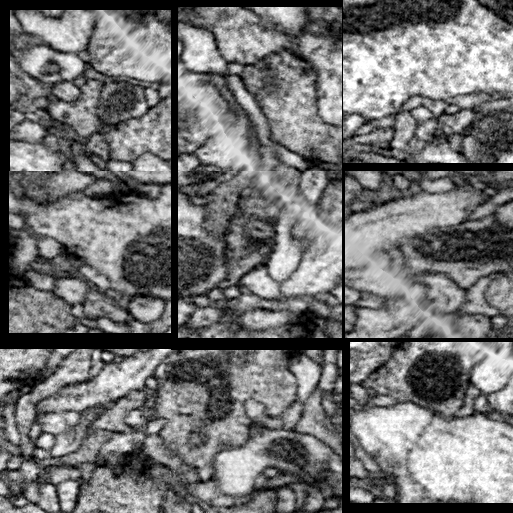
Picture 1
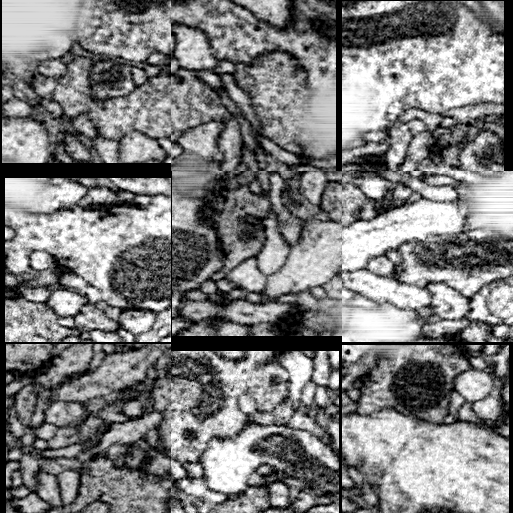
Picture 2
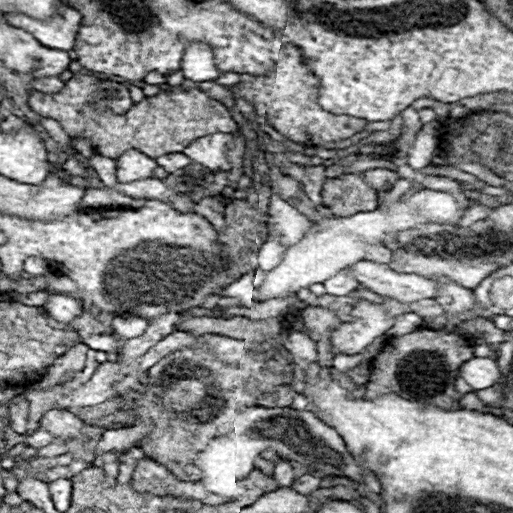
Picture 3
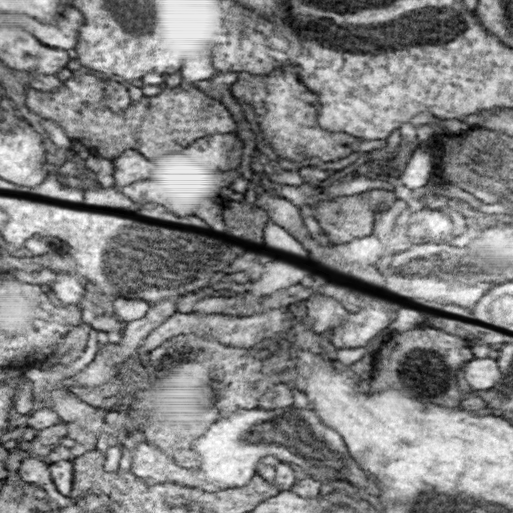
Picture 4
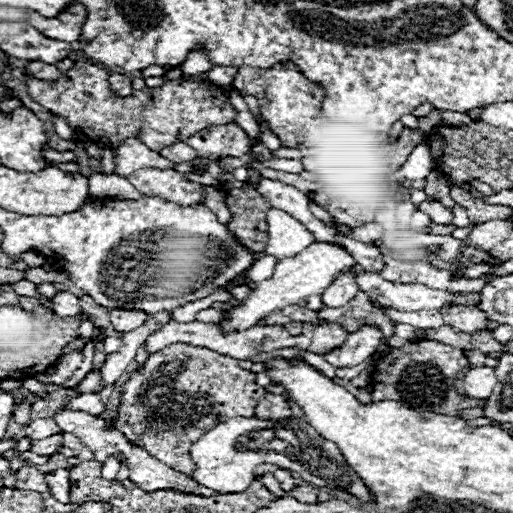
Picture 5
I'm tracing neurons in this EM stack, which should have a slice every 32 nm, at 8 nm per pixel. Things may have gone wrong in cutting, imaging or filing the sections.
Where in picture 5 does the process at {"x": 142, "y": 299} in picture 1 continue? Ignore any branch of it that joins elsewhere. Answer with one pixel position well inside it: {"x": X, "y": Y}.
{"x": 122, "y": 322}

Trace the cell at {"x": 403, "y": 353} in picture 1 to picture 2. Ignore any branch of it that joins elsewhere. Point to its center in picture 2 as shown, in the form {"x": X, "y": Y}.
{"x": 416, "y": 380}

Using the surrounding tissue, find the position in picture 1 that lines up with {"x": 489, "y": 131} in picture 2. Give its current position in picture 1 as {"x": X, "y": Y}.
{"x": 493, "y": 118}

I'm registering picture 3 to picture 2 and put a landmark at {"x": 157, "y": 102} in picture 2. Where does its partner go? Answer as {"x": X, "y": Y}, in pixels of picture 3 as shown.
{"x": 155, "y": 120}

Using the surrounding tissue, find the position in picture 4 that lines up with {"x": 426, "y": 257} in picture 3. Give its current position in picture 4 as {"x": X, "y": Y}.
{"x": 422, "y": 279}

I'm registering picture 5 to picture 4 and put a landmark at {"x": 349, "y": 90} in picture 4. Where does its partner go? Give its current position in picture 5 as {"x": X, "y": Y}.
{"x": 351, "y": 83}

